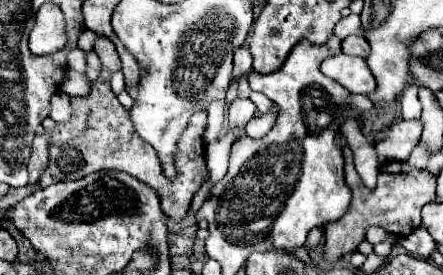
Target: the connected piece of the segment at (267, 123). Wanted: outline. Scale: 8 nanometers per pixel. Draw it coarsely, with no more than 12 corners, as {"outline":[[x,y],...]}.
{"outline":[[276,114],[246,124],[246,136],[262,138],[274,126]]}

